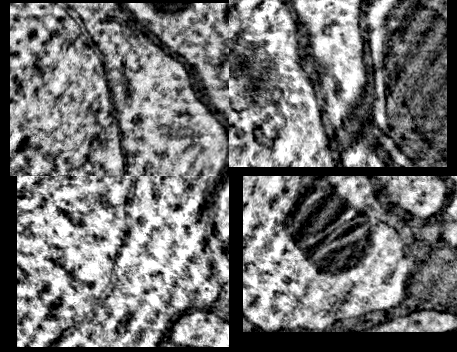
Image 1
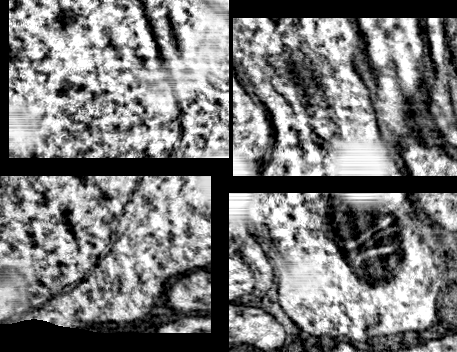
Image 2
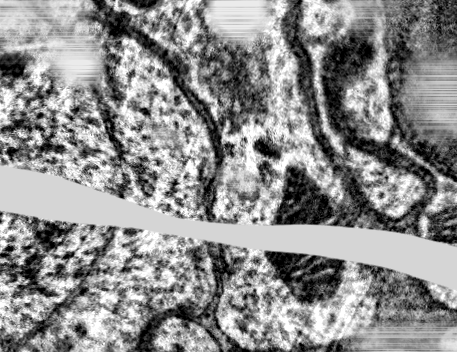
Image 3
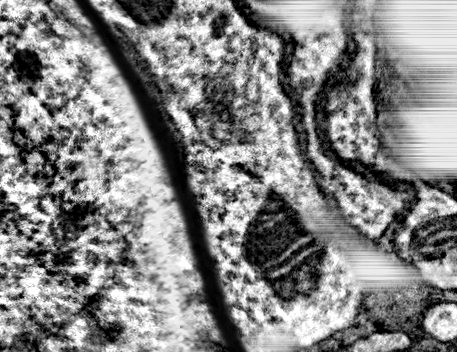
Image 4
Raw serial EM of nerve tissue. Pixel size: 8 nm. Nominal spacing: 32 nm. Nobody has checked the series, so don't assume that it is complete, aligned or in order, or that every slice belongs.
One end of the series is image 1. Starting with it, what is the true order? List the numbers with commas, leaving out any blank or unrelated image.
1, 2, 3, 4

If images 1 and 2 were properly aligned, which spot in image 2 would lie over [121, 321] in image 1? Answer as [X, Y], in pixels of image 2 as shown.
[115, 281]

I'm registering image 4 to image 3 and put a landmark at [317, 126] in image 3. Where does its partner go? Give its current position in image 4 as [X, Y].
[309, 154]

